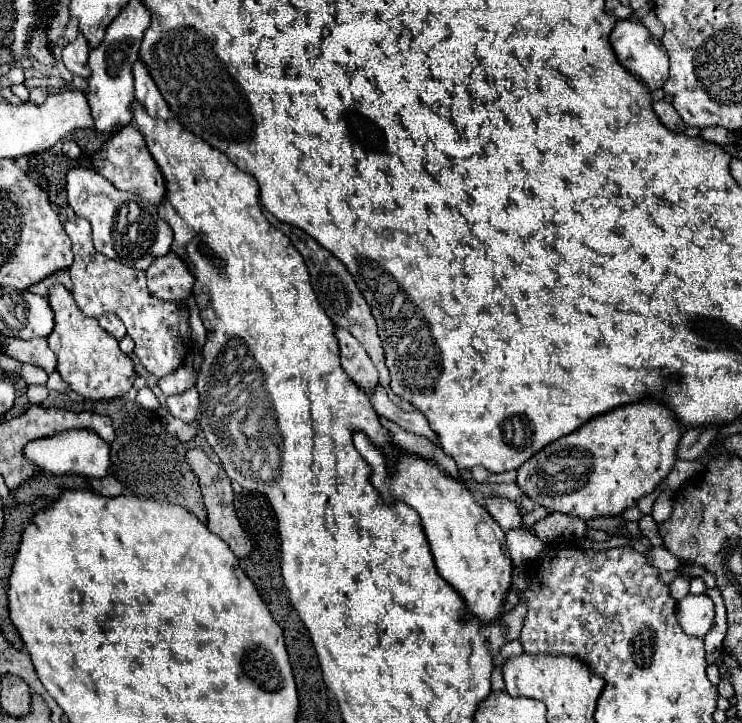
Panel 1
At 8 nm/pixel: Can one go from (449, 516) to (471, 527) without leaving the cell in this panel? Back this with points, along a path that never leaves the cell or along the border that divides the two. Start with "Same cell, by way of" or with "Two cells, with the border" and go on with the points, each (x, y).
Same cell, by way of (460, 521)

